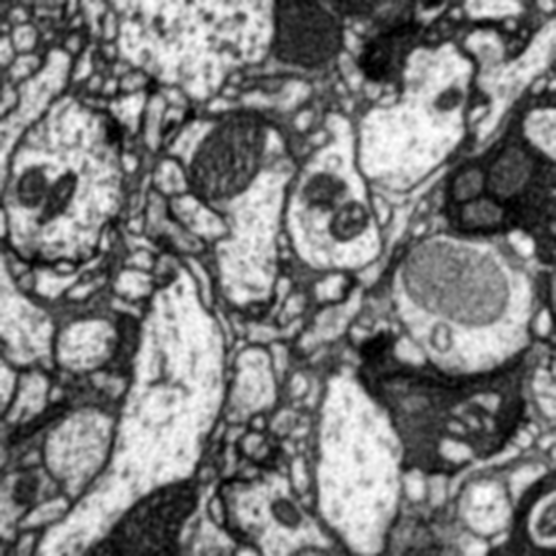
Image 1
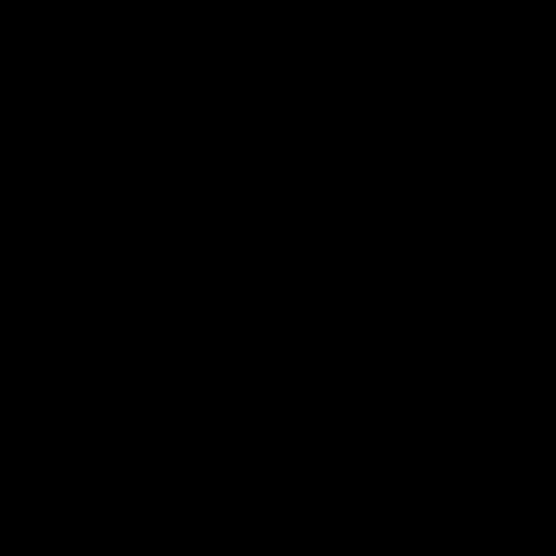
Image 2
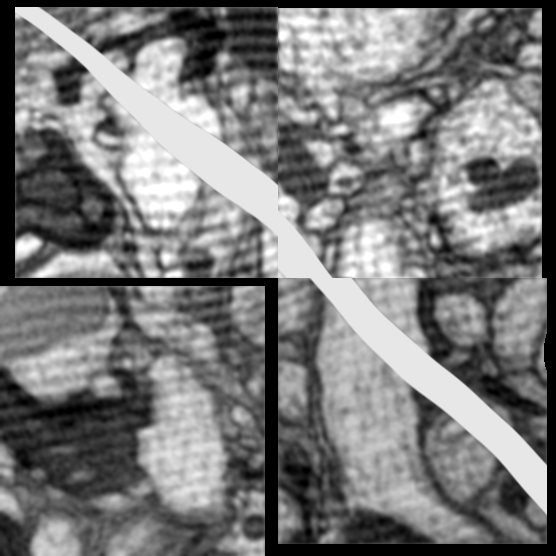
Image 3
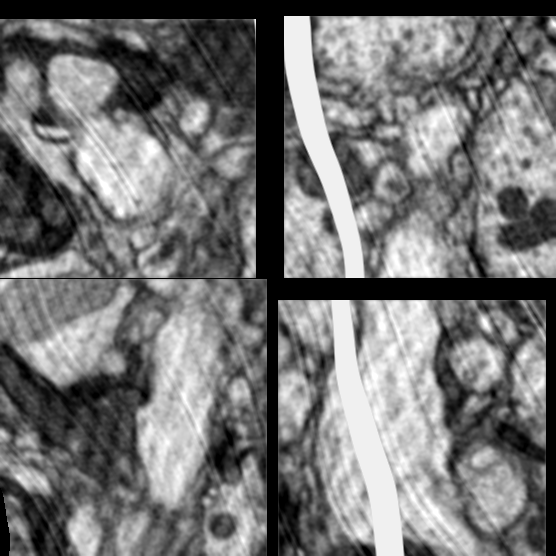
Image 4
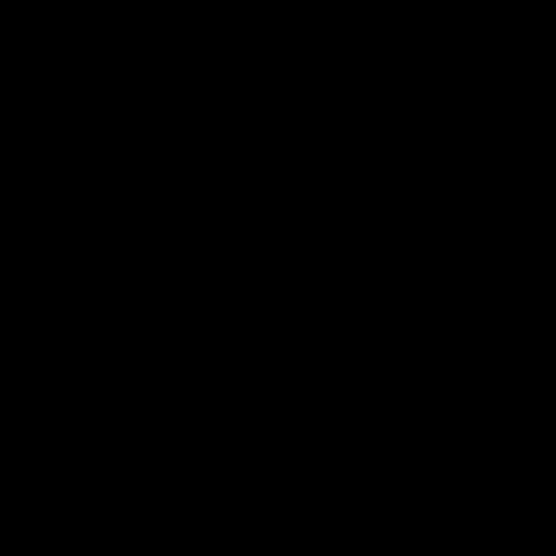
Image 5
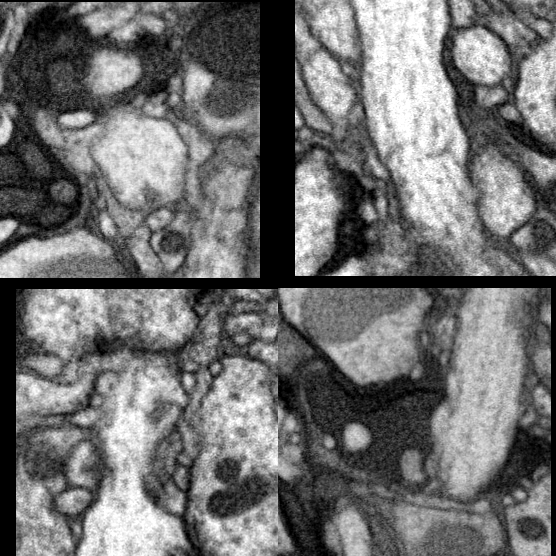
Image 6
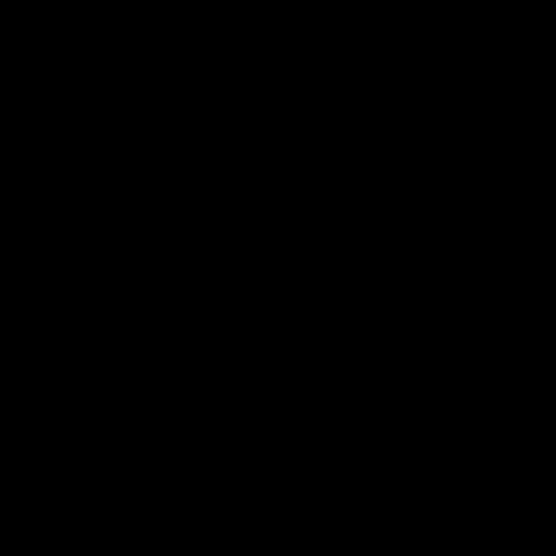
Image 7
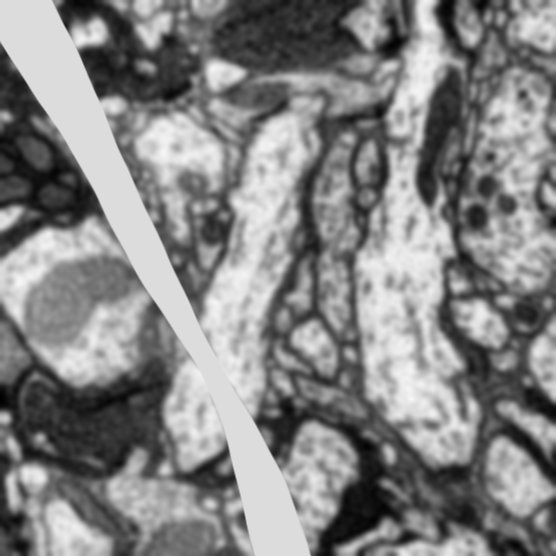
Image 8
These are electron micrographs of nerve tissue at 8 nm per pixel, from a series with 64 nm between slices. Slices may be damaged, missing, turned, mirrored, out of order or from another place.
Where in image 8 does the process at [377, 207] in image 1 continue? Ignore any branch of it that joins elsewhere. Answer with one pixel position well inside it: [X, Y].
[203, 208]

